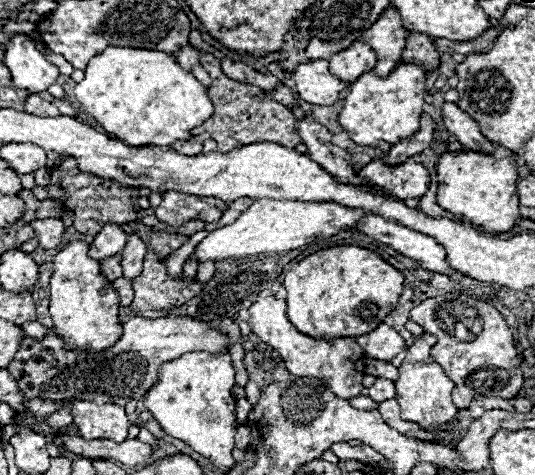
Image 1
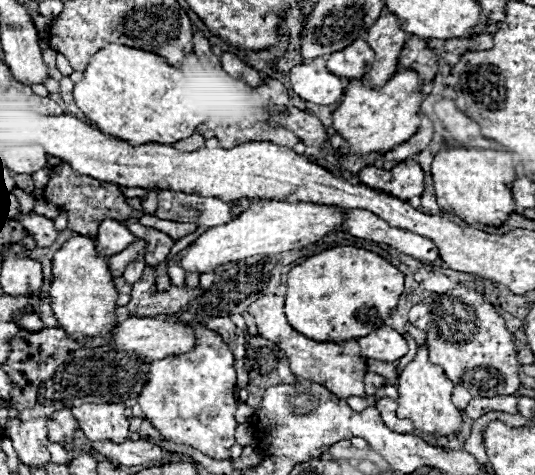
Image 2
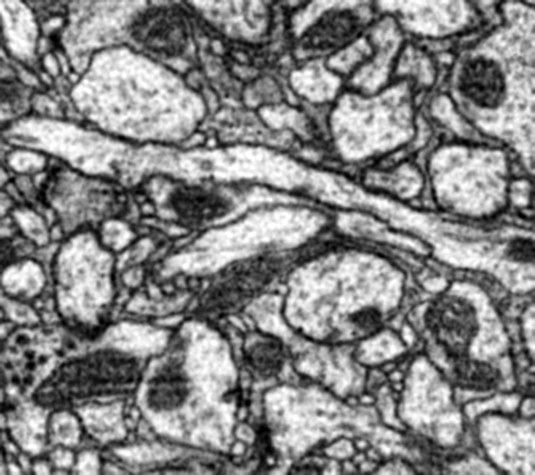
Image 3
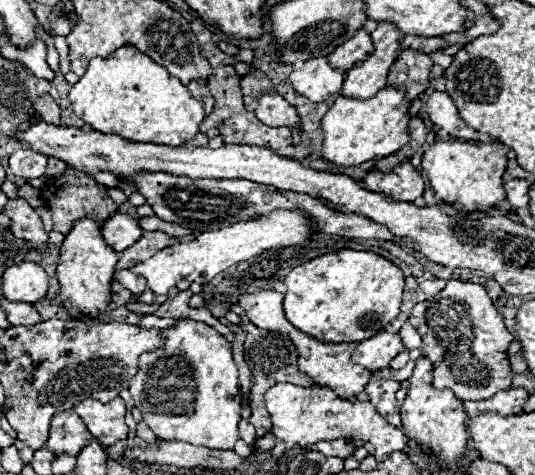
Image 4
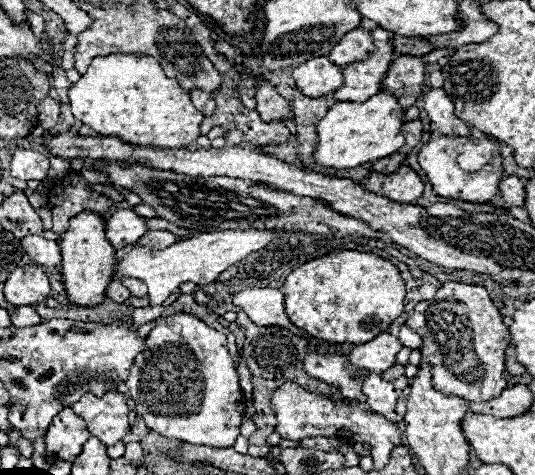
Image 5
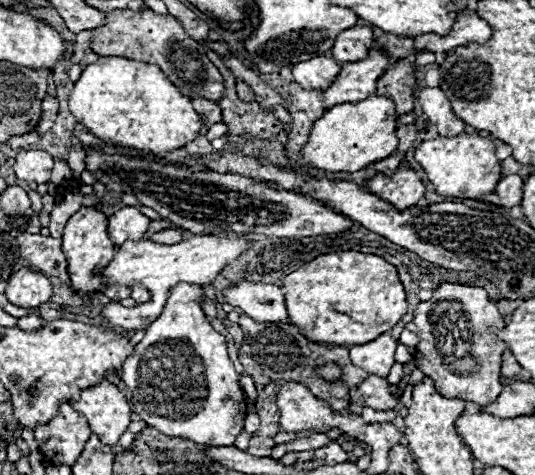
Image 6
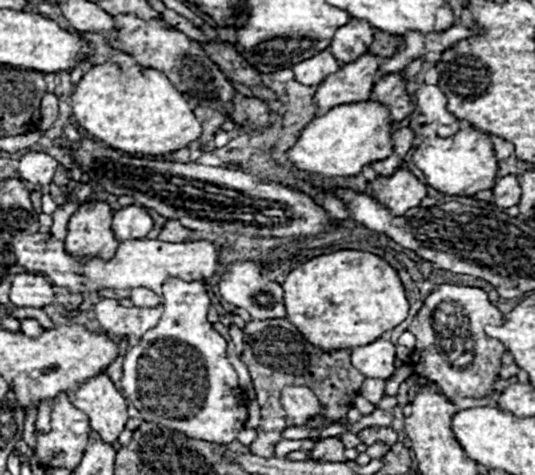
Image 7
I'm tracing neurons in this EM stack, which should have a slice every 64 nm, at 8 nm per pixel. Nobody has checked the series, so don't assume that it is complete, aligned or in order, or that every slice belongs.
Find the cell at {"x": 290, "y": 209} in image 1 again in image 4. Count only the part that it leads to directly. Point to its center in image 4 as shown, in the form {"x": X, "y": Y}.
{"x": 212, "y": 253}

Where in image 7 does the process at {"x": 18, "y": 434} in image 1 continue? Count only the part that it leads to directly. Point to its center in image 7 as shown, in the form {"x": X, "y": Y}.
{"x": 59, "y": 360}

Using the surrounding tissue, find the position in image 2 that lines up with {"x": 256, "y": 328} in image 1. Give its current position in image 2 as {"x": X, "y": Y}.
{"x": 256, "y": 328}

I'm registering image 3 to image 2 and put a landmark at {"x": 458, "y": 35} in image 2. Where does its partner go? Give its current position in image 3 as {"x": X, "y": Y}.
{"x": 458, "y": 35}

